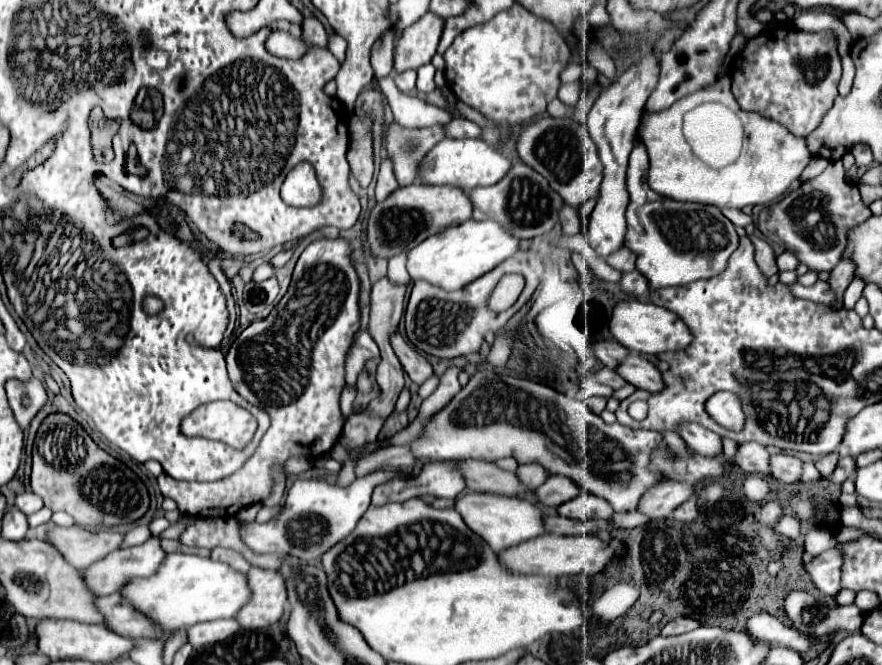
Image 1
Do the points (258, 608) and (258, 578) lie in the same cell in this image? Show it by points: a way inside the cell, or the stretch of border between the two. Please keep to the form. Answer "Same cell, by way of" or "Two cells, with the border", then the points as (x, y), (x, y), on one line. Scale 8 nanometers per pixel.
Same cell, by way of (261, 593)

